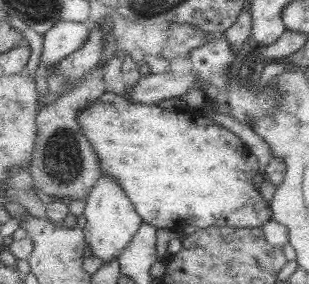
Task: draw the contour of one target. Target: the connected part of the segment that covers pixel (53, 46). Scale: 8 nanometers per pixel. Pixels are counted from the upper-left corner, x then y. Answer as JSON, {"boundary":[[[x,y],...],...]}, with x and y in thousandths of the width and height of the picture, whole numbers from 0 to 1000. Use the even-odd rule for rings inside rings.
{"boundary":[[[194,74],[139,120],[139,173],[110,275],[123,349],[136,349],[162,320],[149,271],[152,239],[188,229],[236,183],[256,180],[291,137],[291,92],[288,81]]]}

